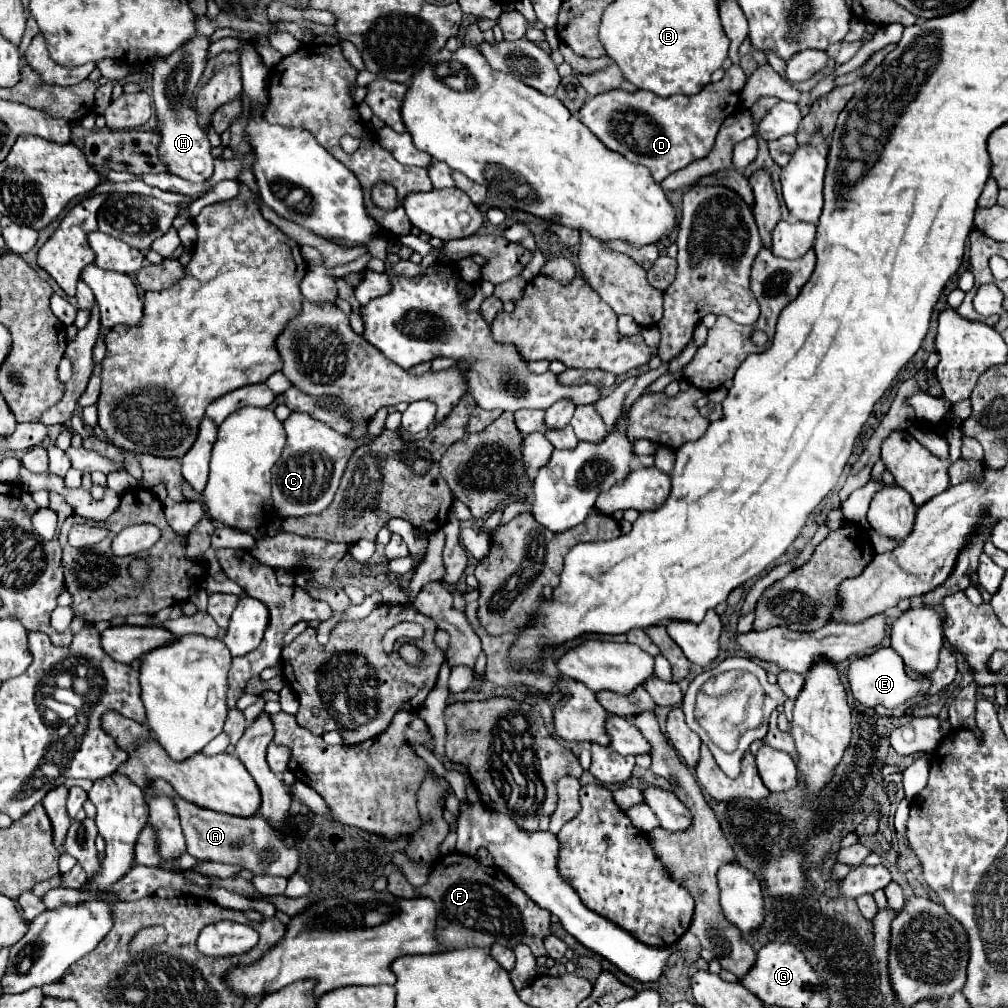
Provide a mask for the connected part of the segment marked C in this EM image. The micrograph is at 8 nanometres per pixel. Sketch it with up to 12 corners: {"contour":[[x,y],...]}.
{"contour":[[305,412],[283,424],[271,480],[283,518],[331,504],[351,442]]}

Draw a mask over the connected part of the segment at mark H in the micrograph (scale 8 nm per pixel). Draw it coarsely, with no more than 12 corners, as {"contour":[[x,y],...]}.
{"contour":[[197,16],[197,36],[153,62],[157,154],[167,174],[213,176],[213,146],[193,90],[209,36],[237,26]]}

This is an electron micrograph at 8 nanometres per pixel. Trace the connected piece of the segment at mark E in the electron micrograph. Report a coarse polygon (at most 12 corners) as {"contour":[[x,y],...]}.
{"contour":[[881,648],[849,664],[853,698],[897,708],[927,694],[927,676],[909,678],[903,660]]}

